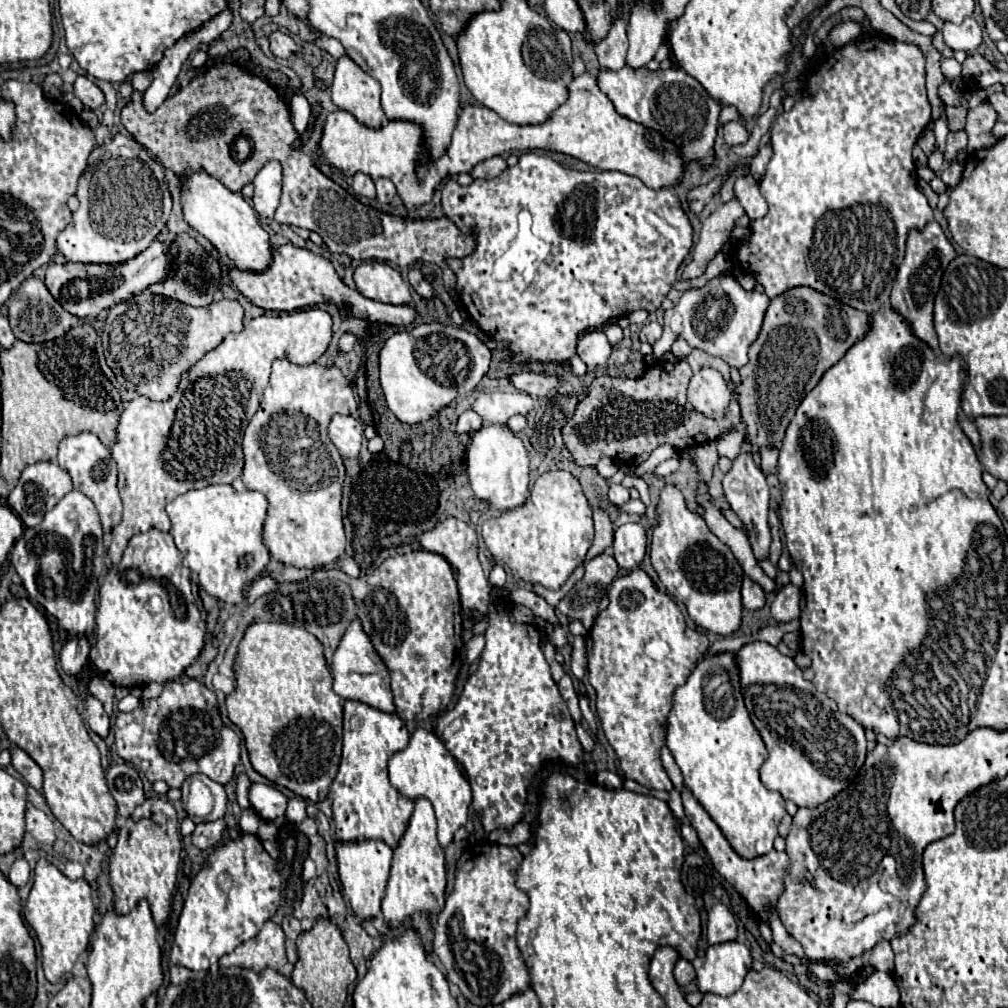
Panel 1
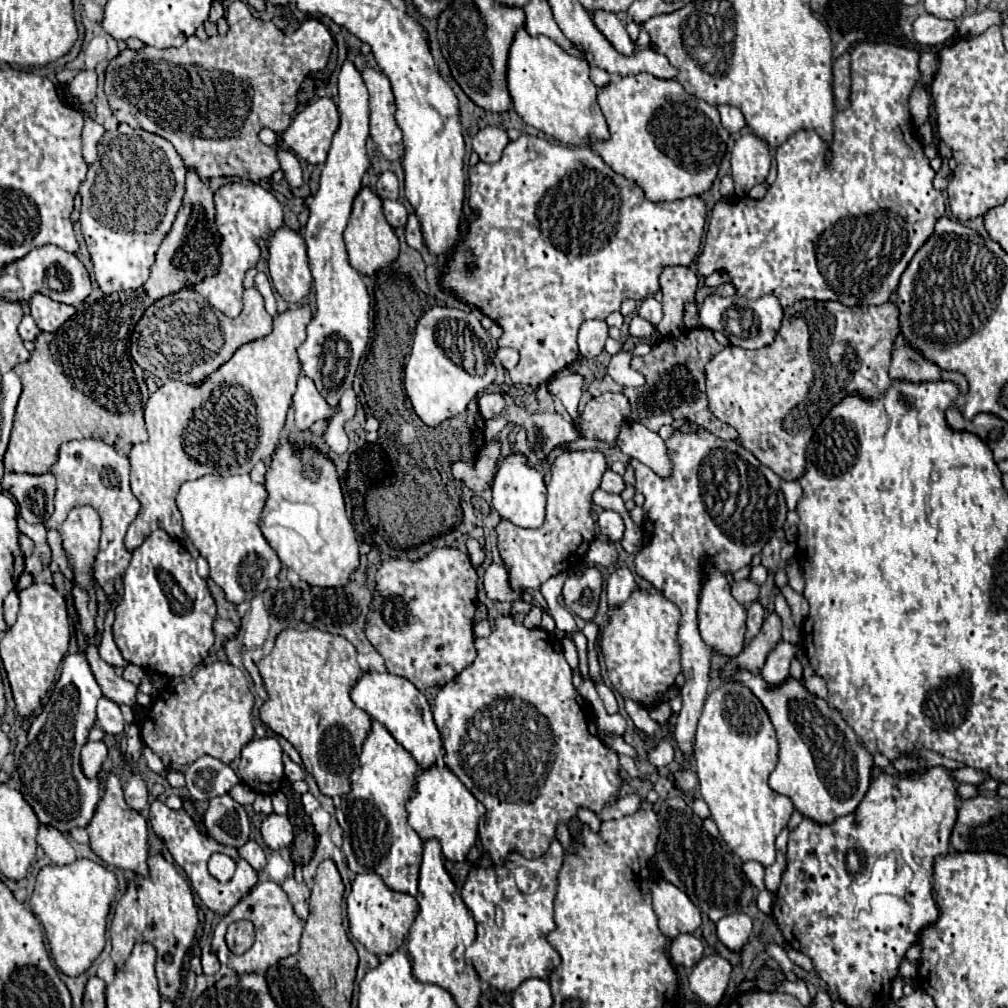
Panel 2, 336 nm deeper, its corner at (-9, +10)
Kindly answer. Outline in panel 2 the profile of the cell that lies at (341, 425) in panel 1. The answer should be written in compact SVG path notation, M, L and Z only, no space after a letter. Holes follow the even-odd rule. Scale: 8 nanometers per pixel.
M306 376L298 378L290 406L294 410L298 430L308 430L316 420L338 412L338 408L328 408L328 404L324 404L324 398L320 396L320 392L316 392L312 380Z

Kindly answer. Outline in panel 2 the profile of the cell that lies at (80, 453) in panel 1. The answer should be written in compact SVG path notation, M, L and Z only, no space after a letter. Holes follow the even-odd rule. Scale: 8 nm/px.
M70 440L60 446L60 456L56 466L50 470L56 478L56 496L54 496L54 514L44 524L48 530L60 530L62 522L66 520L68 512L78 506L92 506L102 520L102 536L100 536L100 548L96 554L96 560L92 564L92 572L104 592L108 594L108 600L118 604L122 594L116 592L114 580L118 576L124 576L128 564L130 564L130 552L124 546L124 536L128 526L134 522L134 518L140 512L138 498L130 490L130 462L128 456L118 454L112 446L104 444L102 440Z

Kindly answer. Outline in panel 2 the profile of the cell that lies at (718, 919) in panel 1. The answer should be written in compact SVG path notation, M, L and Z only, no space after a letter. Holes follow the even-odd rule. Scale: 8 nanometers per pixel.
M728 914L716 924L718 940L734 952L740 952L752 932L752 920L746 914Z

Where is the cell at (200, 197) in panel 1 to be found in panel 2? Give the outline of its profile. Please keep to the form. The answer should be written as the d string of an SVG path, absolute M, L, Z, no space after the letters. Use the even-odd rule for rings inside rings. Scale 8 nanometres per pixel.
M280 228L270 236L268 252L274 288L286 302L300 304L312 290L312 274L308 268L304 238L290 228Z

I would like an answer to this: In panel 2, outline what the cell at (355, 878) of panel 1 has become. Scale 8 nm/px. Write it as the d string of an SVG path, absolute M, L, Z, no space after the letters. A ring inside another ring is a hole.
M358 874L352 880L352 892L346 898L348 904L348 922L354 938L358 938L368 952L374 956L392 954L400 950L408 940L408 930L418 914L418 900L408 894L392 892L380 880L380 876L372 874Z

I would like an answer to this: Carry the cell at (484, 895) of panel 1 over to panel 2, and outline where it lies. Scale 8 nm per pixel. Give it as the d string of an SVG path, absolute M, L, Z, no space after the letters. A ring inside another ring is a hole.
M554 840L548 852L536 860L510 854L504 866L468 874L468 880L462 888L462 900L476 920L476 940L466 948L466 960L476 968L484 982L498 988L500 992L514 992L528 978L548 980L554 968L562 962L560 954L546 940L546 936L556 928L554 896L562 862L564 848L558 840ZM518 866L524 866L530 876L540 880L536 892L524 894L518 890L514 882L514 870Z

